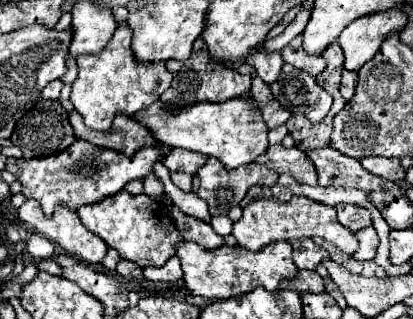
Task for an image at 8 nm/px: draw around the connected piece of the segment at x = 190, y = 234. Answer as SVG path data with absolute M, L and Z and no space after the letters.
M172 208L170 214L172 214L172 220L174 220L174 224L180 230L184 240L196 242L198 246L208 248L208 250L210 248L216 250L216 248L220 248L224 244L224 238L220 234L216 234L210 224L204 224L202 220L192 218L192 216L184 216L184 214L180 214L178 208Z

